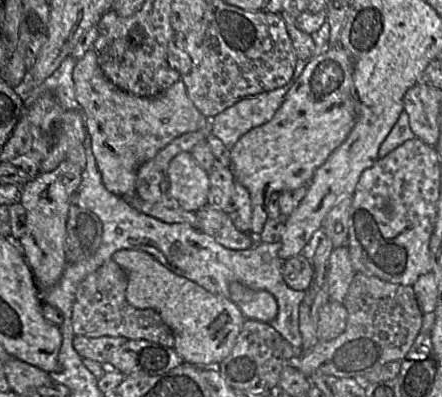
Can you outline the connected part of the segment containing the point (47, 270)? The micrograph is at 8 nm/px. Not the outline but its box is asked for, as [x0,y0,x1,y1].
[18,160,82,291]

